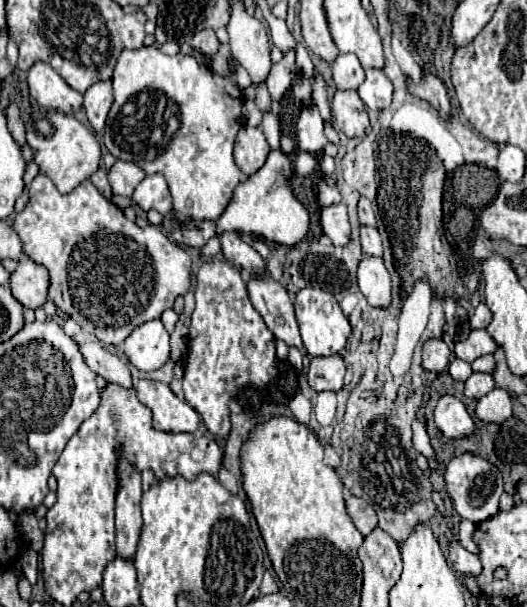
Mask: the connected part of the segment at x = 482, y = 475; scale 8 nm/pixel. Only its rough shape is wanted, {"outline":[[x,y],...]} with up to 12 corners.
{"outline":[[471,453],[451,459],[445,483],[461,519],[497,515],[503,477]]}

